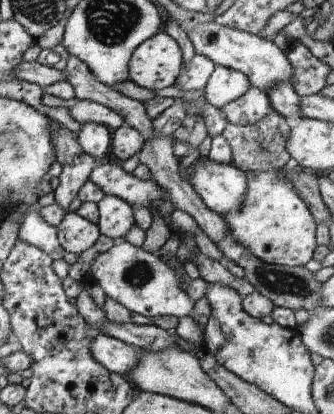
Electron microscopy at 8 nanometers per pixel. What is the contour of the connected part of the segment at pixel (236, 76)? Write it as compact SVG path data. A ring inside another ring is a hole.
M216 65L216 70L208 78L205 85L205 96L203 103L220 109L228 102L238 100L252 88L250 80L242 72Z

